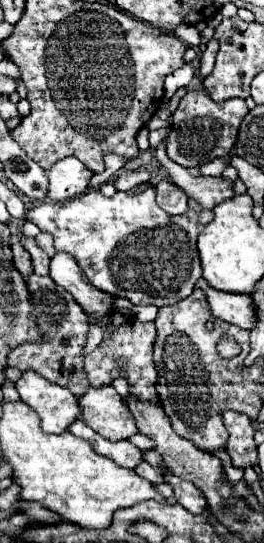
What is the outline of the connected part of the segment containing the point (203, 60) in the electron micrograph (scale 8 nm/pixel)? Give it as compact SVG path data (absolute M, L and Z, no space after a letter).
M209 40L209 44L207 44L205 52L203 52L203 54L201 54L201 58L199 58L199 74L197 74L197 78L199 78L199 80L203 80L205 76L209 76L209 74L211 74L213 64L215 64L215 54L217 54L217 50L219 50L217 40Z

